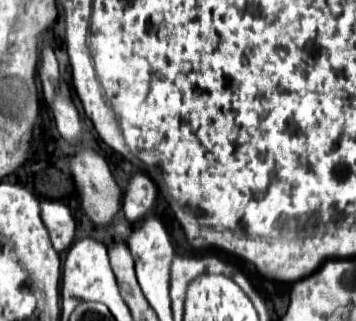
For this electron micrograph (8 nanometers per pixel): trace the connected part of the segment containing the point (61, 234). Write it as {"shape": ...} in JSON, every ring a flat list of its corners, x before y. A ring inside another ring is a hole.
{"shape":[[41,200,41,218,49,230,53,248,57,252,65,250,75,236,75,220,69,208,59,200]]}

